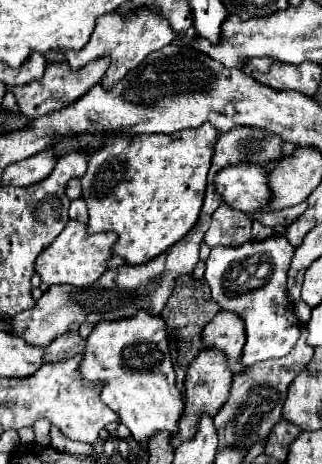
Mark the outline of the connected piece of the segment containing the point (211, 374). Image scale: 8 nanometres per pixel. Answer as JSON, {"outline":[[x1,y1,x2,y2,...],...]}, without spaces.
{"outline":[[203,349,189,365,187,369,187,377,185,377,185,411,183,417,179,421,179,433,173,437,171,447,179,447,183,441,189,441,195,433,197,433,197,423,199,417,203,413,207,415,215,415,219,411,219,407,225,403,225,399,229,397,229,389,231,389,231,379,233,373,229,371,229,367,225,367,225,355,221,355,219,351,213,349]]}

